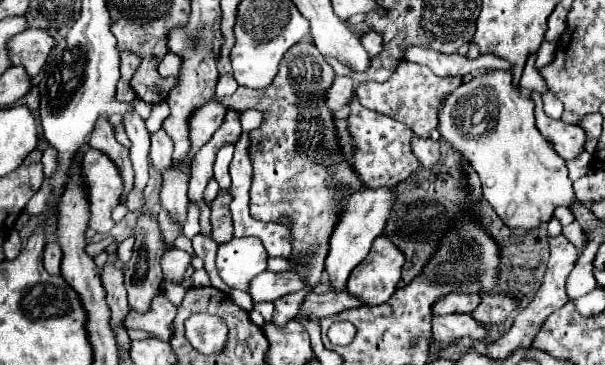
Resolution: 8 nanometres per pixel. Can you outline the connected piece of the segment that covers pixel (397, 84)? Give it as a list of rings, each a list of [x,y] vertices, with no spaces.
[[[401,60],[399,66],[395,68],[395,72],[391,74],[391,78],[383,84],[377,82],[369,82],[369,84],[359,84],[357,98],[359,102],[369,108],[375,110],[379,114],[387,114],[399,122],[403,122],[405,126],[409,126],[415,134],[419,136],[429,136],[429,132],[433,128],[437,128],[439,120],[437,120],[437,112],[443,106],[443,100],[457,88],[461,86],[463,78],[455,76],[452,78],[437,78],[427,66],[421,64],[413,64],[407,60]]]

